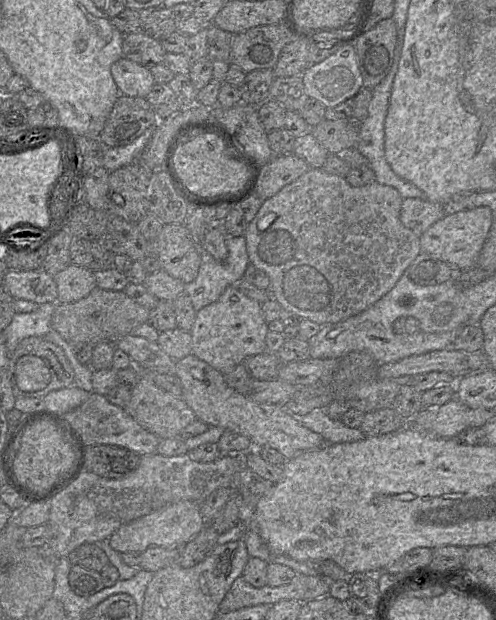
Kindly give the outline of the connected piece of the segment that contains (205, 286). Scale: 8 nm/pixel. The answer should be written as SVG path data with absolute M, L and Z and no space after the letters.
M245 235L228 237L227 248L228 257L225 262L205 258L197 278L185 284L184 294L191 298L197 312L217 301L227 287L236 285L244 278L250 264Z

